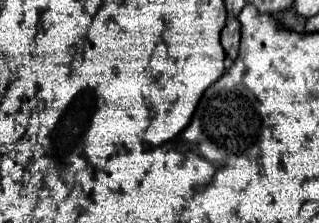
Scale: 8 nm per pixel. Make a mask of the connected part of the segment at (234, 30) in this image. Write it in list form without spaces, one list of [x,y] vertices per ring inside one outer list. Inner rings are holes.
[[[229,18],[223,32],[221,32],[221,44],[227,52],[227,58],[235,60],[237,52],[239,52],[239,38],[241,38],[241,24],[237,18]]]

